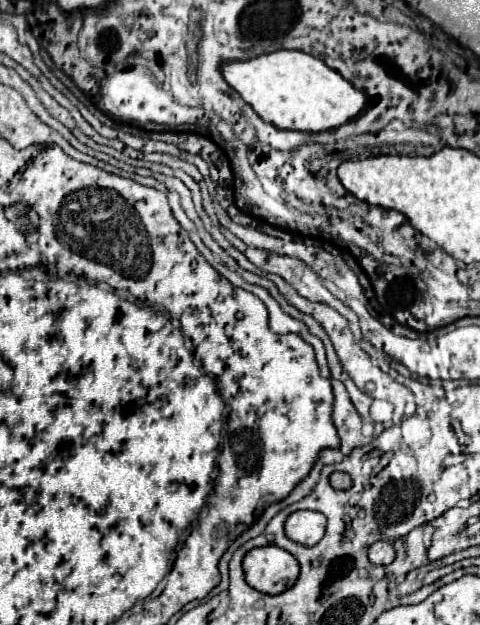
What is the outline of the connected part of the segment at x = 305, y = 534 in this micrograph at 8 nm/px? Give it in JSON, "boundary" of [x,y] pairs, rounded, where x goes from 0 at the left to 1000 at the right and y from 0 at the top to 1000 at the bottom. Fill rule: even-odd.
{"boundary":[[[625,816],[604,822],[596,832],[596,858],[613,864],[617,870],[629,874],[654,874],[671,864],[675,848],[679,848],[679,826],[667,819],[646,819],[646,816]]]}

